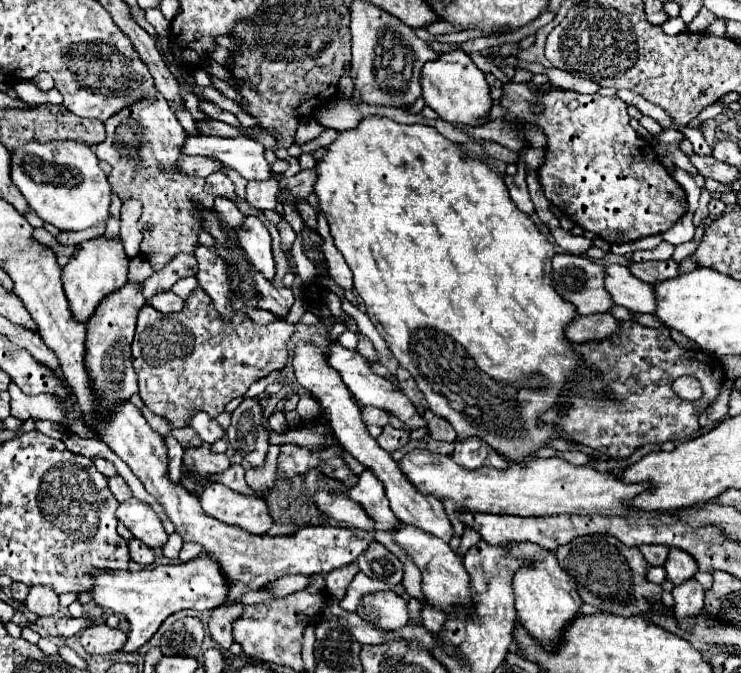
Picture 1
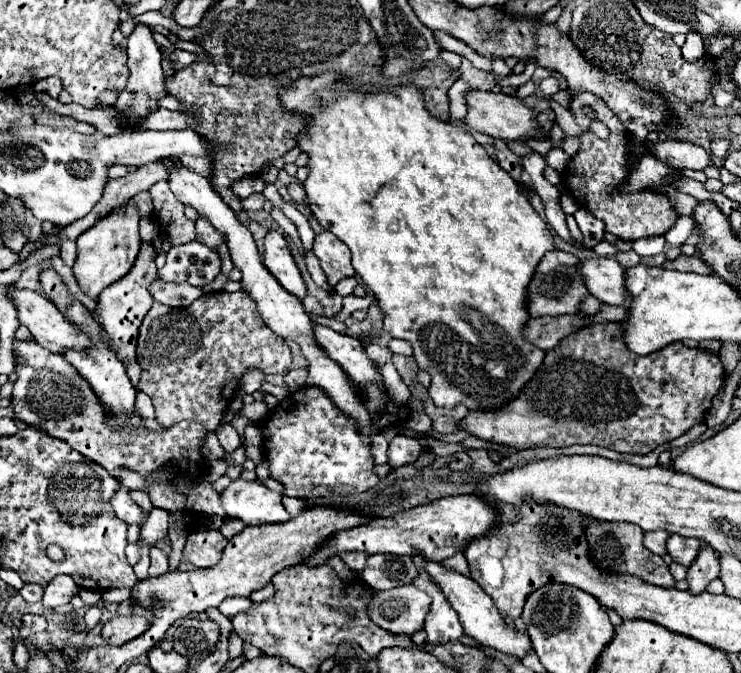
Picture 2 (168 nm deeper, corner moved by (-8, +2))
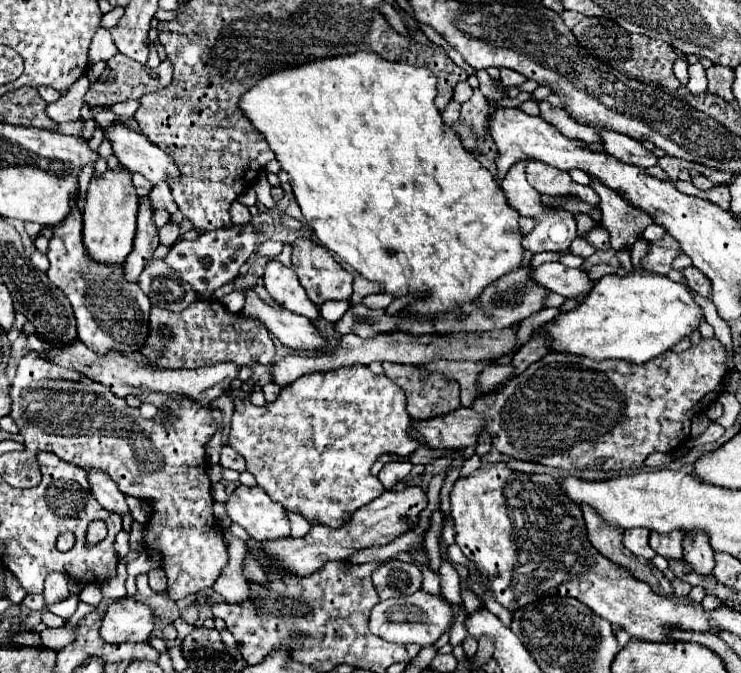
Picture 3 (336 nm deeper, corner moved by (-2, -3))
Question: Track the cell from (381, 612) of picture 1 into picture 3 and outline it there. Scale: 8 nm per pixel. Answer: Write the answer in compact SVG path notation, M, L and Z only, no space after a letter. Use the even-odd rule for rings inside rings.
M418 591L414 595L408 595L406 599L390 599L376 603L370 613L370 631L390 643L430 645L436 643L436 639L446 631L450 617L452 617L450 603L424 591ZM410 609L416 609L418 613L410 613Z

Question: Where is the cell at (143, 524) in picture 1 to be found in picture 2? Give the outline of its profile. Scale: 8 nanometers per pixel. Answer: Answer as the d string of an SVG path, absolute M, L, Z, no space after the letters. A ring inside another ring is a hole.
M122 484L114 492L114 496L110 498L110 504L112 504L116 516L120 516L120 520L124 520L126 524L138 524L140 526L146 520L146 514L142 512L142 508L130 498L130 490Z

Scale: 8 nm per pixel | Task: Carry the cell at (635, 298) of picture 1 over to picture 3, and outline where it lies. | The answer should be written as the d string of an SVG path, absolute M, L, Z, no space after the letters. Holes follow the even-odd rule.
M544 263L540 267L532 267L532 277L552 293L562 297L588 297L594 281L582 269L570 269L562 263Z

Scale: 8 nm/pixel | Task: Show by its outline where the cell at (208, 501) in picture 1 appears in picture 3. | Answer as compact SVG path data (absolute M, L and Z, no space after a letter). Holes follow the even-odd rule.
M238 485L226 501L226 511L228 517L244 527L252 539L268 541L290 535L286 511L260 487Z

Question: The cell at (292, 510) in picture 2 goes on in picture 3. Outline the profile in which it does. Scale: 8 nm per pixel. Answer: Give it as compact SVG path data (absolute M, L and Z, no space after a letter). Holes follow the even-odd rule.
M288 511L286 517L288 517L288 521L290 521L290 527L292 527L292 535L294 535L294 537L304 537L304 535L310 531L310 523L308 523L302 515Z

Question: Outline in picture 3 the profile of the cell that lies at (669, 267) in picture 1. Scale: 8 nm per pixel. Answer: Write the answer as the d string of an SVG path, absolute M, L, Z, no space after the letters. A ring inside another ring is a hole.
M686 267L686 269L682 269L682 273L684 273L684 279L686 279L686 283L688 283L688 287L692 291L696 291L702 297L708 297L708 293L710 293L710 281L702 275L700 269Z

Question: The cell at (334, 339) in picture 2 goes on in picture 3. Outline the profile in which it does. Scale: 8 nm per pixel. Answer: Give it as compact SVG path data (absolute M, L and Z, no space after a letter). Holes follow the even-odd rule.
M246 289L246 305L242 313L246 313L248 317L258 317L266 325L266 329L290 349L312 353L322 351L328 345L328 341L320 335L320 331L308 317L296 315L288 309L272 309L264 301L260 301L260 297L252 289Z

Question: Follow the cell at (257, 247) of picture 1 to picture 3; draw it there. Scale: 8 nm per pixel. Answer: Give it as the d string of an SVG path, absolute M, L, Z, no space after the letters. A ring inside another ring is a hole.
M270 259L264 269L264 287L280 305L290 309L292 313L304 315L308 319L316 319L320 315L318 307L306 297L296 273L292 267L282 265L278 259Z

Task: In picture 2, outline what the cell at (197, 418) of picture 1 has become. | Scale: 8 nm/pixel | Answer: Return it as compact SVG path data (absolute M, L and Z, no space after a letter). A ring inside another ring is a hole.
M230 424L222 426L222 428L216 432L216 436L218 436L218 440L220 440L220 446L222 446L226 452L234 452L236 448L242 446L242 440L240 440L238 432L236 432Z

